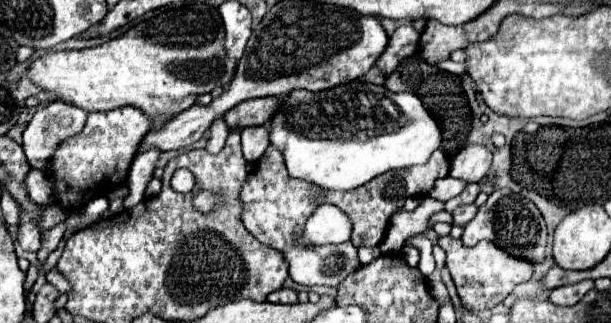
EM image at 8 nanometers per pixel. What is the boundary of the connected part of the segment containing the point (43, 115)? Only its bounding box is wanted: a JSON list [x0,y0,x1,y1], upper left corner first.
[23,102,87,170]

